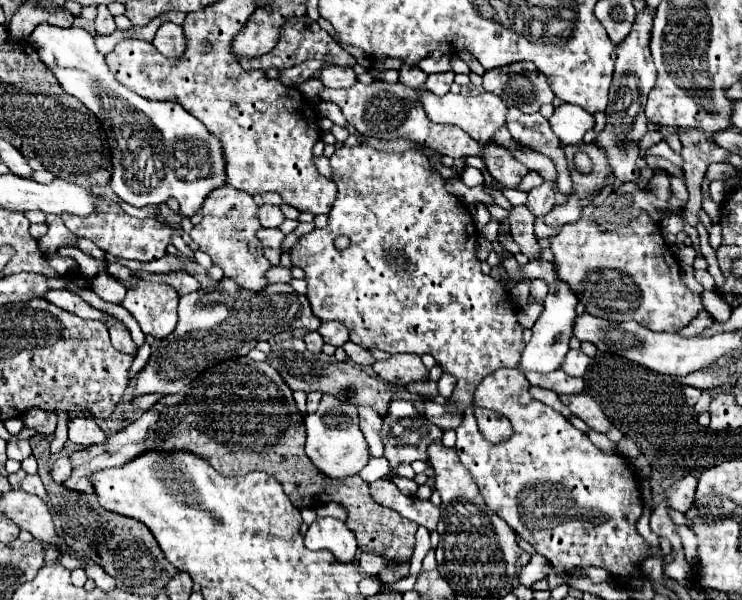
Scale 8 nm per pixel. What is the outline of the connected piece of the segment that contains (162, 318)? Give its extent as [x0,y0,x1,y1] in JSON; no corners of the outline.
[110,263,178,339]

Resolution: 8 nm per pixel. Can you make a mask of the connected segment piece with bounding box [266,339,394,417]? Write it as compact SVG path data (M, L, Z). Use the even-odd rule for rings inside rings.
M286 339L272 347L270 353L266 353L266 361L278 369L278 373L284 377L286 385L292 391L304 391L304 393L330 393L340 401L348 401L352 405L366 405L378 411L380 417L386 415L388 405L392 401L392 385L386 381L380 381L380 377L374 377L360 369L358 365L350 361L336 361L334 357L328 357L324 353L310 353L302 339Z

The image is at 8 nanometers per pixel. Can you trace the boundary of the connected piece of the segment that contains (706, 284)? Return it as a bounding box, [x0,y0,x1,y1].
[694,269,716,291]

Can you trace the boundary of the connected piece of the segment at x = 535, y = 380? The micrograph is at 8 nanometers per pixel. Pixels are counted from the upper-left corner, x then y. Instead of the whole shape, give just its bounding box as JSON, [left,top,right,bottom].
[526,369,584,395]

